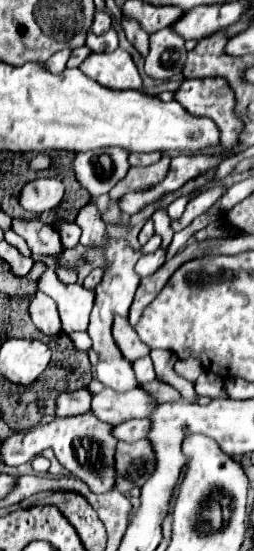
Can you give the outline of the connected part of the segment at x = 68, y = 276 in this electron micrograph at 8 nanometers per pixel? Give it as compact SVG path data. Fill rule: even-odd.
M57 266L57 268L55 268L55 274L57 274L59 282L63 282L63 284L75 284L75 282L77 282L77 272L75 272L75 270Z

